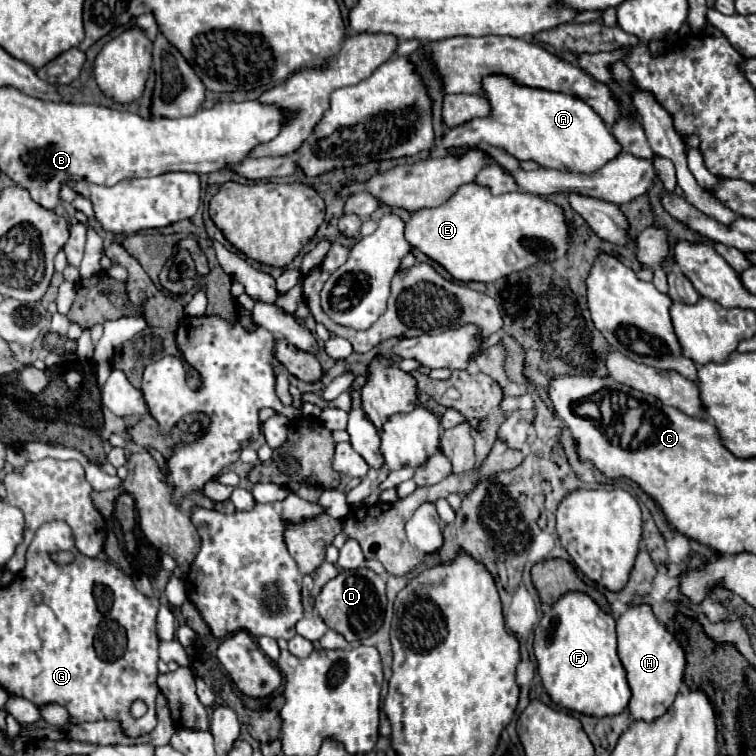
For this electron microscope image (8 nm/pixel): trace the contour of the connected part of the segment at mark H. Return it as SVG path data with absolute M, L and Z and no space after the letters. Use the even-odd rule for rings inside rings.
M631 605L617 621L617 653L627 671L627 683L631 687L629 713L635 721L659 719L675 701L683 683L685 655L675 637L655 619L649 605Z

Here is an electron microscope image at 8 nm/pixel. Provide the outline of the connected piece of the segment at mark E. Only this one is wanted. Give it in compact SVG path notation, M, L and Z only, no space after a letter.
M461 185L443 205L421 209L405 223L405 239L409 245L435 263L443 265L453 279L491 283L527 269L537 261L553 261L563 257L569 247L569 223L563 211L539 195L515 191L491 195L481 185Z

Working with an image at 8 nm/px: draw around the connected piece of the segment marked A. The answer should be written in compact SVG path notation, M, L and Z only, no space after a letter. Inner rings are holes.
M507 75L483 77L481 89L483 97L489 101L491 113L453 127L443 137L441 145L431 151L431 157L445 157L451 147L493 145L519 161L533 159L547 169L589 173L589 169L597 169L597 165L605 165L605 161L611 161L621 153L621 145L603 119L577 97L519 85Z

